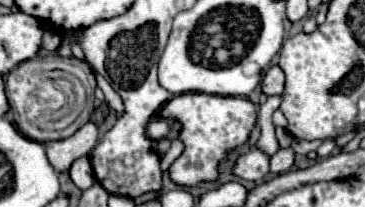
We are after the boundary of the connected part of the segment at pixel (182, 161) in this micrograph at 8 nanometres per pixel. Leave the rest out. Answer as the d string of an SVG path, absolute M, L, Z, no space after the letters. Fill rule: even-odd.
M186 92L178 94L168 100L158 118L162 120L176 120L180 124L180 142L184 144L184 152L172 162L168 168L170 180L178 186L192 188L200 182L216 182L220 178L218 166L226 158L226 154L250 138L250 132L256 124L256 108L248 98L240 96L214 96L214 94L200 94L200 92Z

